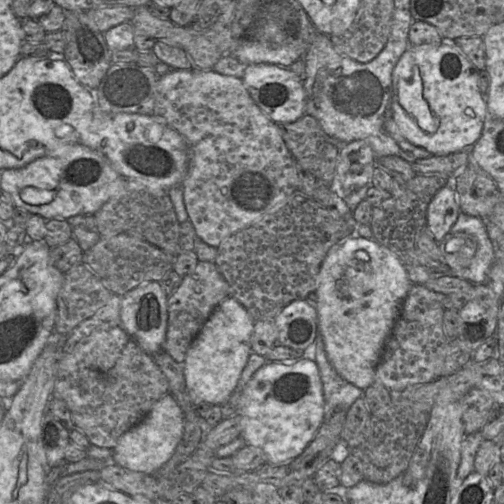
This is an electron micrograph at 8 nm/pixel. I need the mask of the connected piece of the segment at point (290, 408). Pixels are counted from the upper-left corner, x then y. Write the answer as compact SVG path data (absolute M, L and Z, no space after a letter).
M301 358L295 364L268 362L254 374L240 394L238 414L241 419L241 437L247 445L260 448L267 463L288 464L300 456L314 439L324 421L324 408L323 382L316 361Z

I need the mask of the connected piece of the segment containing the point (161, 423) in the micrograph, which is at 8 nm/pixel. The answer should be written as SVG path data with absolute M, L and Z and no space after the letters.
M168 393L153 405L145 418L118 439L112 449L112 462L128 470L152 475L174 455L183 439L183 433L184 413Z

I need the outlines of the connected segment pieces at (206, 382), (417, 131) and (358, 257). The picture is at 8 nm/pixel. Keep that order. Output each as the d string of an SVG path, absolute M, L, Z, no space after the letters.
M229 295L212 312L193 339L183 362L186 391L194 402L224 405L236 390L252 353L254 319L247 309Z
M410 46L392 73L391 107L403 137L437 156L471 149L490 115L479 89L479 73L458 46Z
M348 236L329 249L317 276L318 331L331 364L343 379L362 390L374 382L377 365L411 285L405 264L376 240Z

